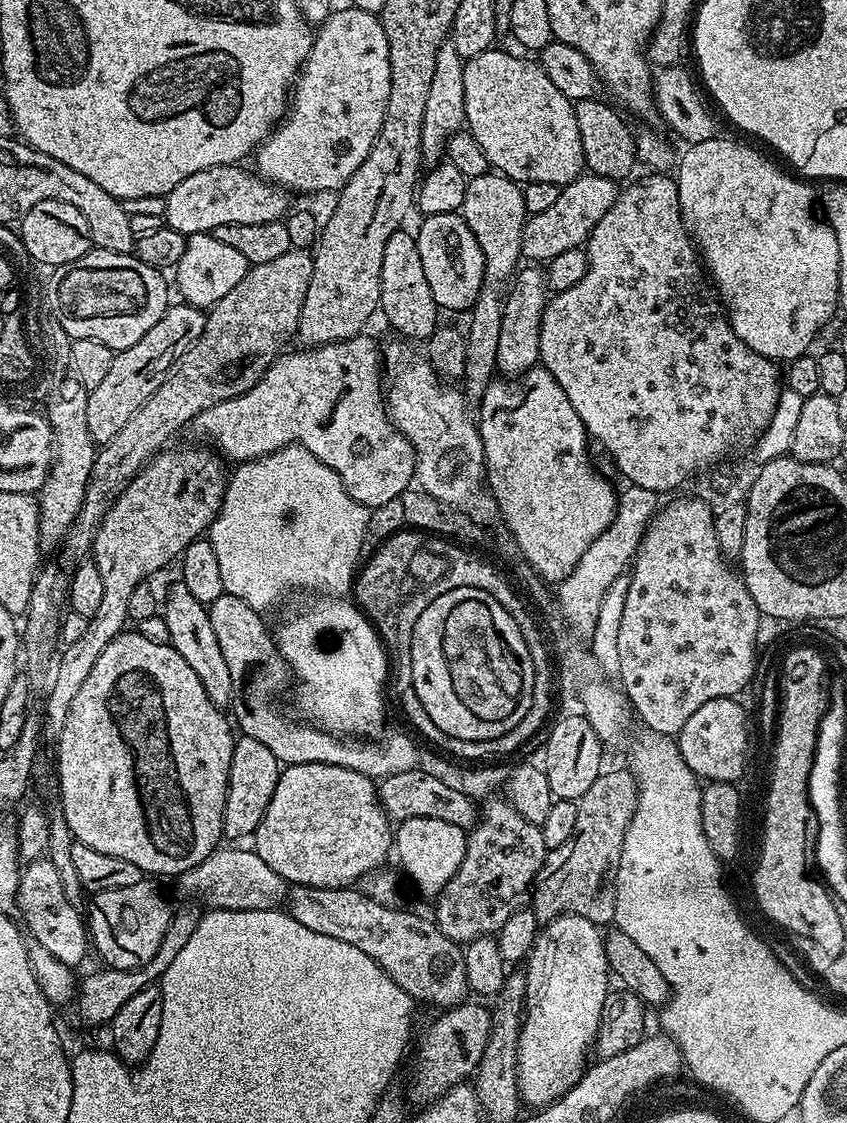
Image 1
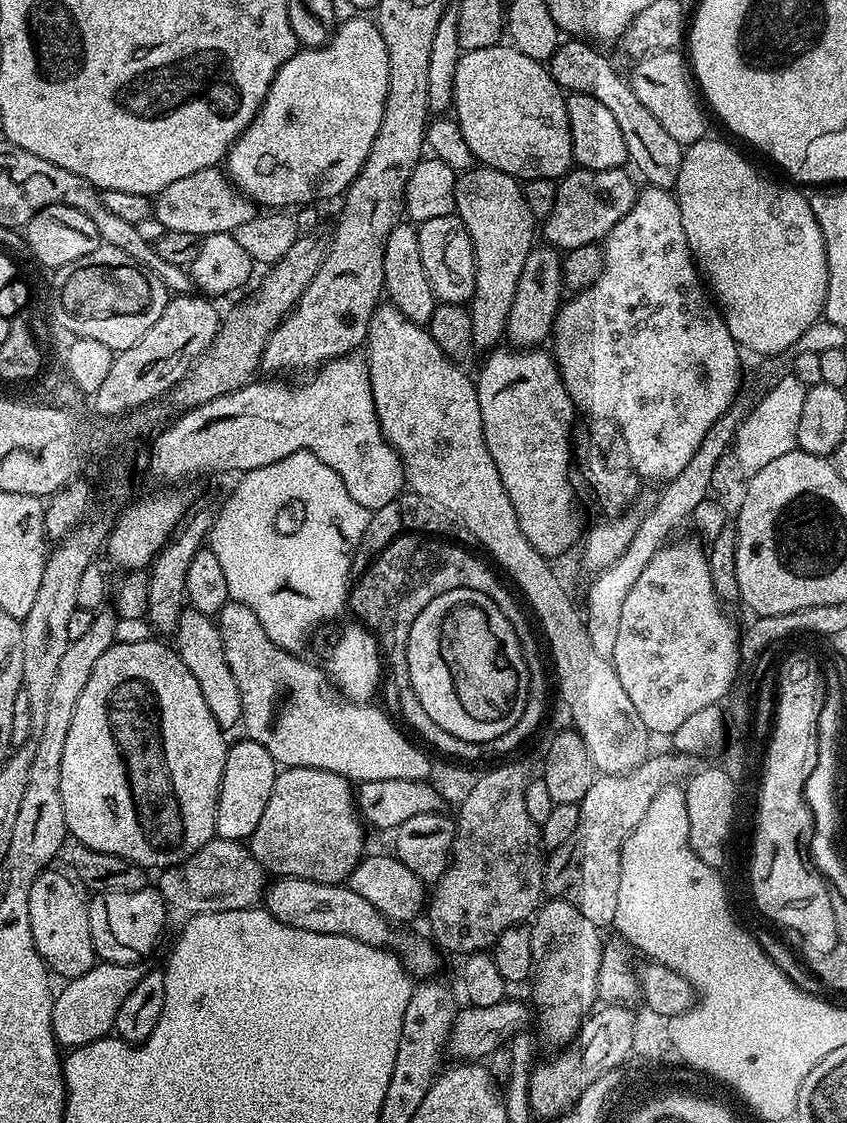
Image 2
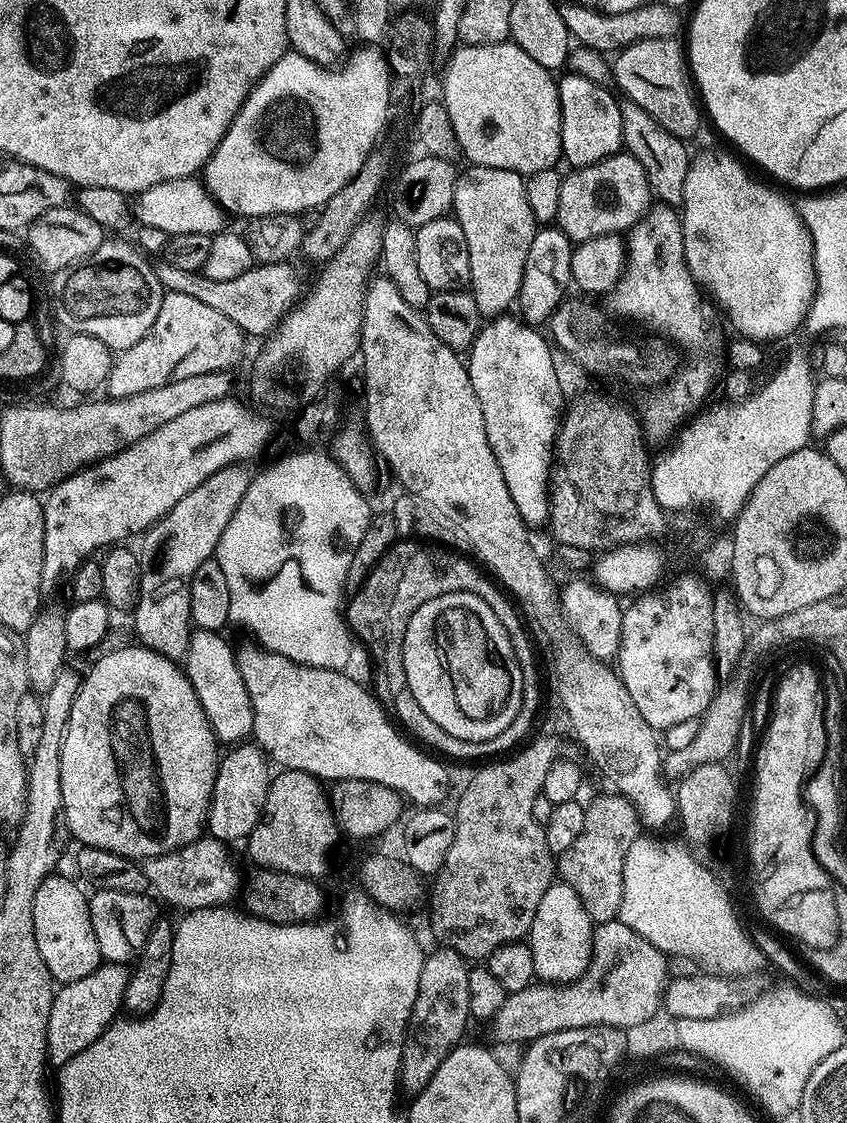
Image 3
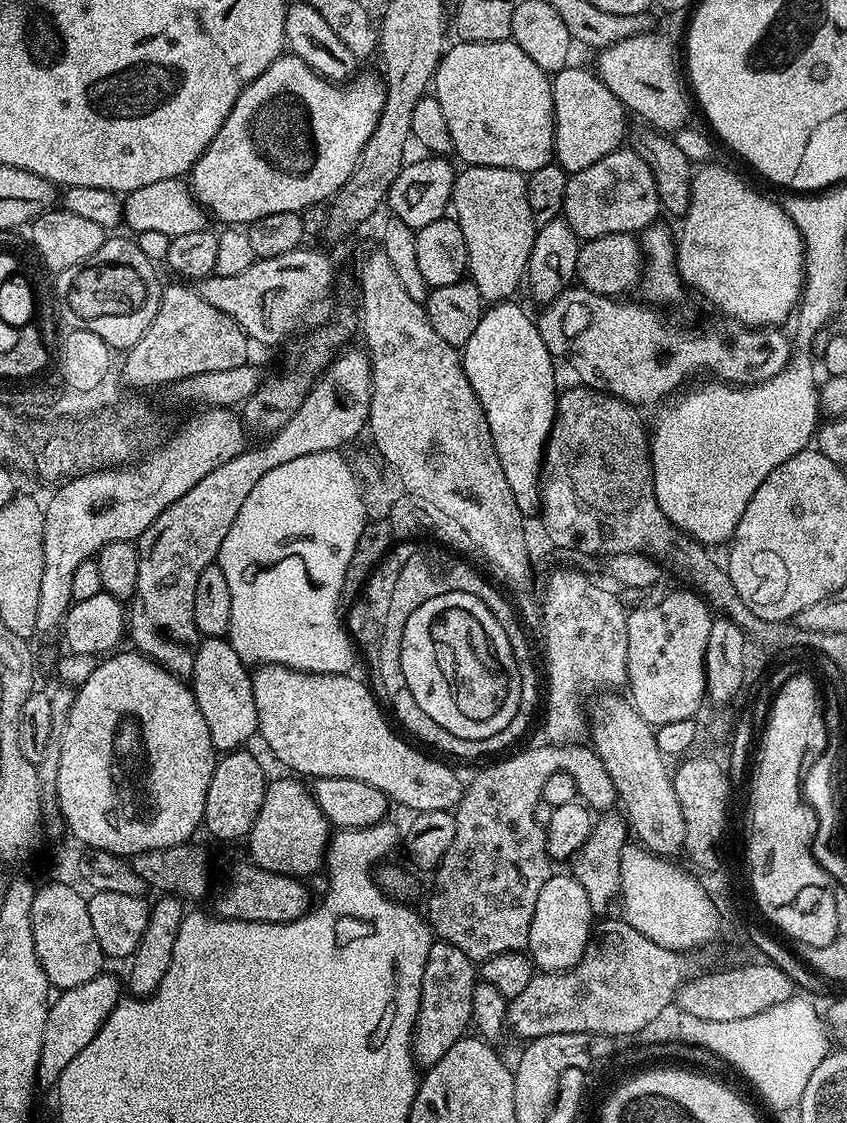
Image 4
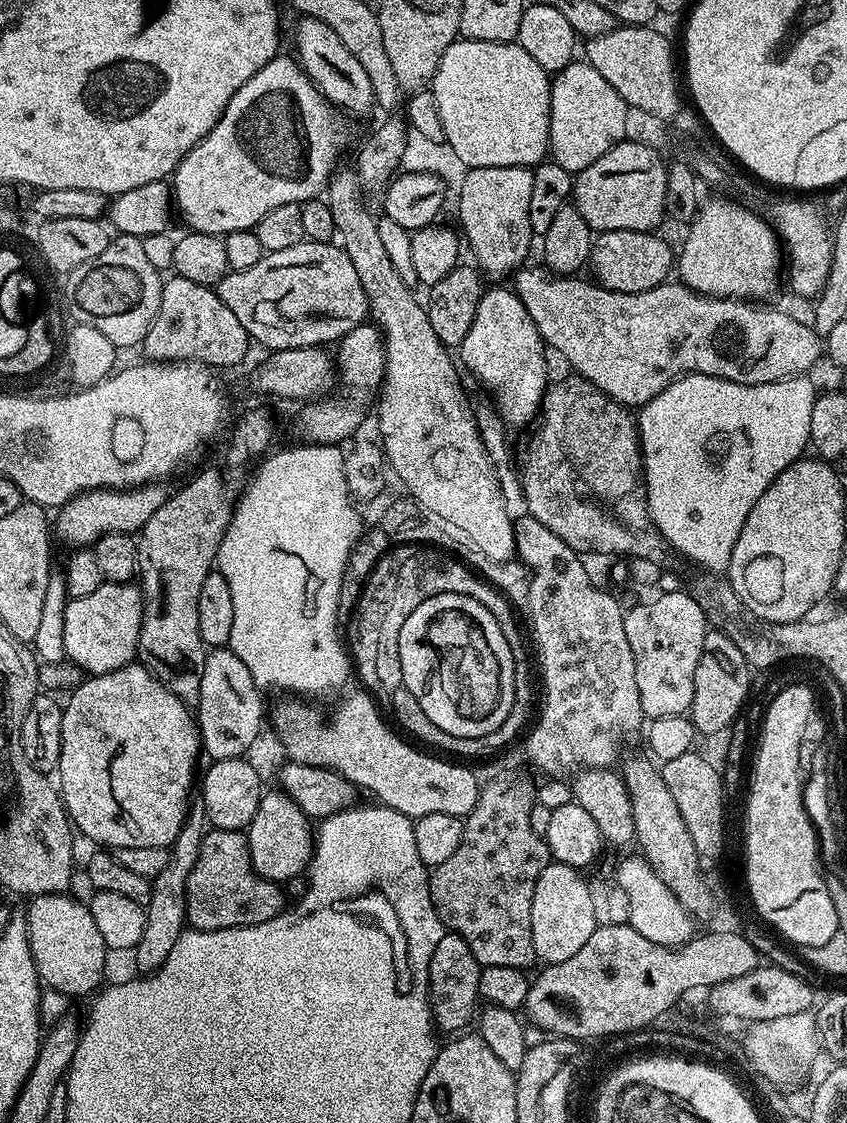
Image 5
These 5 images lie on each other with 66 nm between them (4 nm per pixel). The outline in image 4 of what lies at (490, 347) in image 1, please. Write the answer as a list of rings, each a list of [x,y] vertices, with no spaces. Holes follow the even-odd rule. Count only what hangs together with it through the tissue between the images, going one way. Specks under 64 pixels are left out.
[[[468,166],[456,173],[456,185],[452,191],[451,211],[454,213],[456,225],[462,230],[462,238],[466,238],[466,254],[468,255],[468,271],[472,285],[478,290],[480,299],[485,302],[504,302],[516,292],[516,287],[521,287],[522,281],[525,279],[528,270],[528,259],[530,258],[530,250],[534,250],[534,238],[536,237],[537,225],[532,221],[530,214],[530,206],[526,202],[526,186],[528,185],[525,173],[518,172],[514,168],[499,168],[498,166]]]

